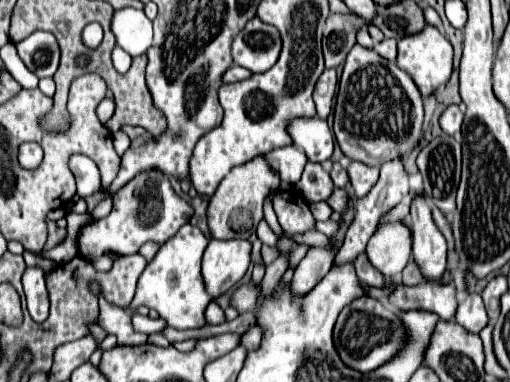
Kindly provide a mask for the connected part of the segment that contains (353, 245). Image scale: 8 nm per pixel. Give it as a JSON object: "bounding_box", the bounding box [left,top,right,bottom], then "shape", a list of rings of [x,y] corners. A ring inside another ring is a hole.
{"bounding_box":[335,160,409,266],"shape":[[[391,160],[391,162],[383,164],[383,166],[381,166],[379,182],[377,182],[377,184],[371,188],[371,192],[369,192],[365,198],[361,198],[361,200],[357,202],[357,206],[355,206],[355,220],[353,220],[351,226],[347,228],[345,242],[343,242],[341,250],[339,250],[337,256],[335,256],[335,266],[337,266],[337,264],[355,262],[355,258],[365,252],[365,246],[367,246],[369,238],[373,236],[381,214],[387,212],[389,208],[393,208],[395,204],[399,204],[399,202],[407,196],[407,192],[409,192],[409,176],[405,174],[401,160]]]}

